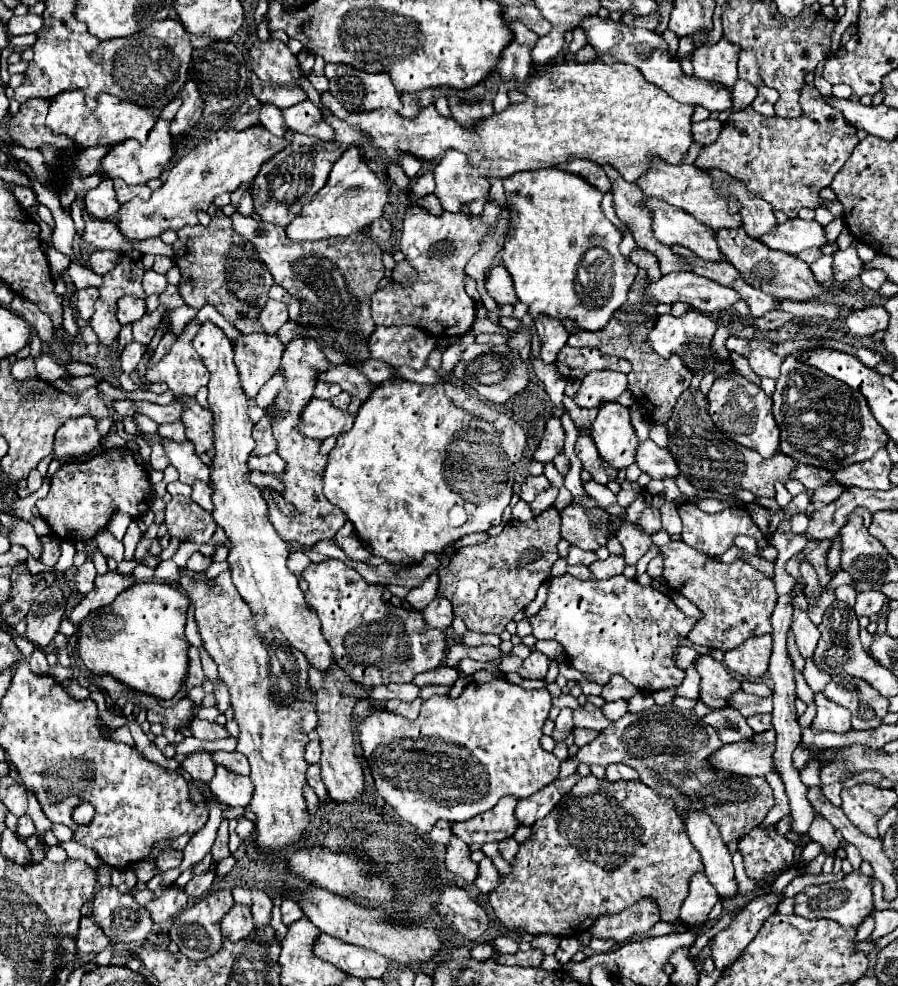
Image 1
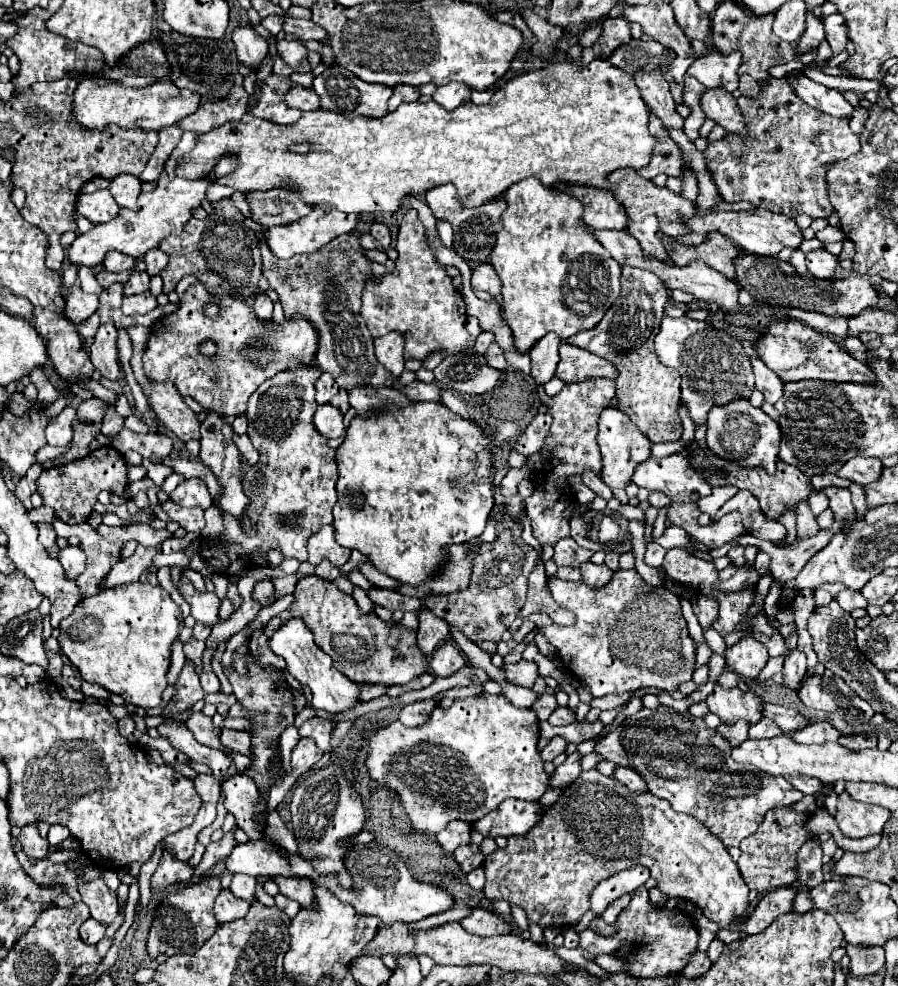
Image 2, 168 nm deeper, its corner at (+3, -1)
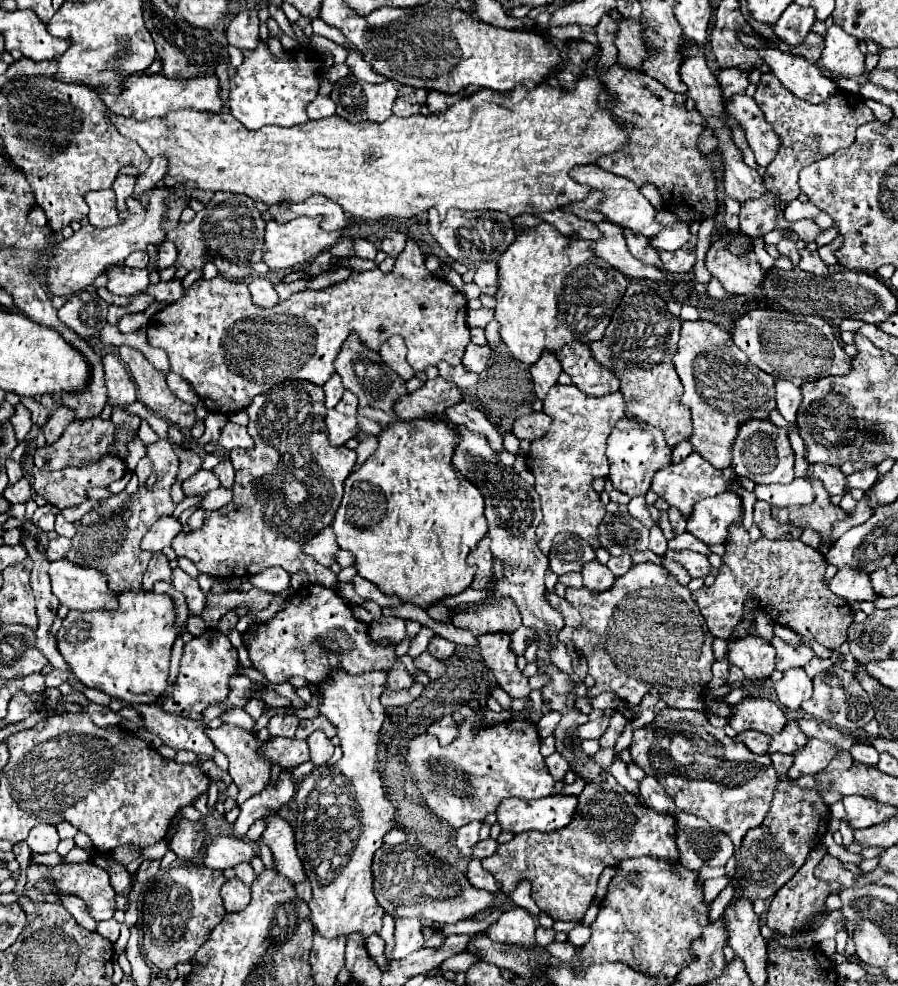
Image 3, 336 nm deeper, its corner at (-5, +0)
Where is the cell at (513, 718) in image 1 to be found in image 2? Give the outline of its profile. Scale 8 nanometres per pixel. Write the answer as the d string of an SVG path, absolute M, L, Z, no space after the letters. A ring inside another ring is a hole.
M482 694L476 698L454 700L448 710L438 706L430 720L420 728L408 728L402 726L402 722L392 722L388 728L380 728L374 736L370 736L370 754L366 766L372 780L386 784L390 790L400 794L402 806L406 808L406 814L416 830L438 834L450 820L476 822L484 818L506 798L540 800L540 796L546 792L548 776L536 748L538 738L540 730L534 710L516 708L504 696Z

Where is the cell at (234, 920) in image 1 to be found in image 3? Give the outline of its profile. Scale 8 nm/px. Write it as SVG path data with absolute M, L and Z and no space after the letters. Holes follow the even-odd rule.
M230 879L222 887L222 899L228 913L238 913L250 903L250 887L238 879Z

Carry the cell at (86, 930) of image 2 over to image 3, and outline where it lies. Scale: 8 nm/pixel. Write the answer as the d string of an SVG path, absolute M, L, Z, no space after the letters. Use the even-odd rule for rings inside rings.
M116 919L98 921L98 925L96 925L96 931L98 931L102 937L110 939L112 943L116 943L116 941L118 941L118 937L120 937L120 923L118 923Z

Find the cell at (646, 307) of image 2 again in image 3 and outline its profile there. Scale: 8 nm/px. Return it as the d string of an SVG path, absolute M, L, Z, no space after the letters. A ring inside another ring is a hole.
M632 281L618 309L614 311L610 325L606 327L604 339L590 343L594 359L620 377L620 391L624 393L626 413L662 429L670 447L688 439L692 429L692 415L688 407L680 403L682 381L674 365L666 361L672 359L678 343L678 333L680 321L668 311L666 303L644 283ZM652 343L664 343L664 349L652 355Z

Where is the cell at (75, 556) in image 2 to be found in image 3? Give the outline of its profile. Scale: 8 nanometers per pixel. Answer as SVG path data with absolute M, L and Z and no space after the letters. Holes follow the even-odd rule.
M56 537L56 539L52 539L52 541L48 543L46 555L50 557L50 561L52 561L52 559L64 559L68 551L70 551L70 539L66 539L66 537Z

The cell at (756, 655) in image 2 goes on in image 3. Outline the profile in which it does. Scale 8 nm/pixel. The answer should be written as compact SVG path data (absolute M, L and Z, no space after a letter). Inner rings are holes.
M742 637L730 643L728 647L728 661L738 665L746 679L764 679L770 677L776 663L774 647L764 641L762 637Z

